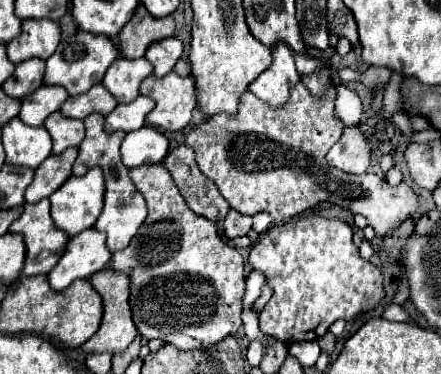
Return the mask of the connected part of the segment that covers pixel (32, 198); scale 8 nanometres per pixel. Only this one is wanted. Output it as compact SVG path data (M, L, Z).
M68 148L62 154L48 156L34 174L32 184L26 190L26 202L34 204L42 198L48 198L52 192L56 192L72 174L72 164L76 160L78 148Z

